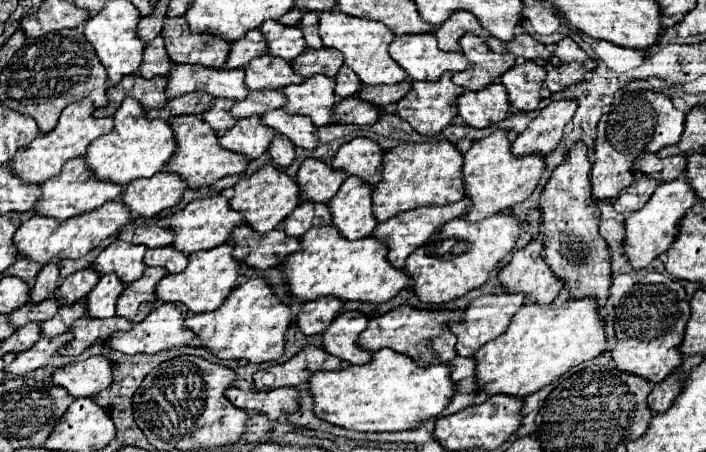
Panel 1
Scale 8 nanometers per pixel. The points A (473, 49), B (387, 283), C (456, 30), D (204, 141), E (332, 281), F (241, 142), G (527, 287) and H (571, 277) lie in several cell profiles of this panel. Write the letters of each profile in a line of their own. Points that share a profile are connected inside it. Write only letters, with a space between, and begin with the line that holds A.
A
B E
C
D
F
G
H

